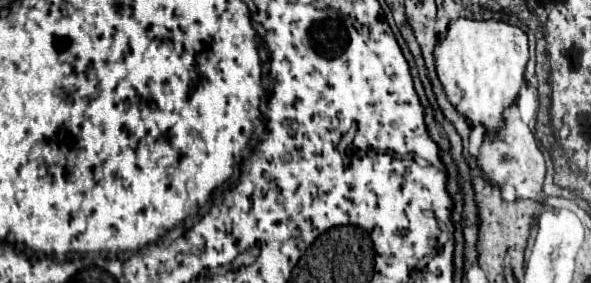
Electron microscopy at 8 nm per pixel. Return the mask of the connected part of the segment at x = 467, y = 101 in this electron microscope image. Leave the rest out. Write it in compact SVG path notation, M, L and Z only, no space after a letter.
M458 18L448 26L444 40L440 40L436 44L434 58L436 58L436 72L442 82L442 88L448 96L448 100L452 102L452 106L456 108L456 112L460 116L464 116L470 122L470 126L482 126L488 134L498 134L504 128L504 118L502 118L504 110L518 100L520 88L524 84L524 72L526 72L526 64L528 64L526 34L518 26L514 26L502 18L498 18L498 20Z

